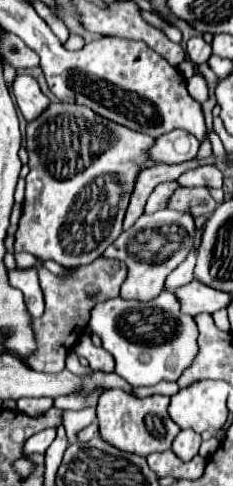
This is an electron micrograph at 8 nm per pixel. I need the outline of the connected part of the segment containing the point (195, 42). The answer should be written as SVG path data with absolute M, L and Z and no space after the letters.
M198 35L198 37L192 37L190 41L188 41L188 59L192 61L192 63L196 63L196 65L202 65L204 63L204 59L208 59L210 55L212 55L212 49L210 49L210 45Z

